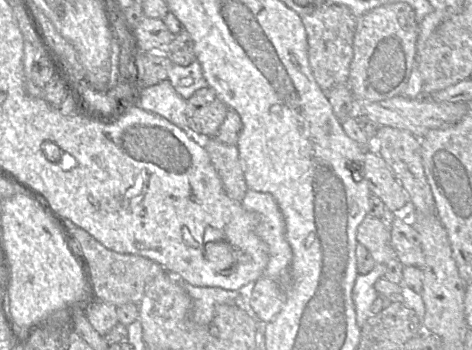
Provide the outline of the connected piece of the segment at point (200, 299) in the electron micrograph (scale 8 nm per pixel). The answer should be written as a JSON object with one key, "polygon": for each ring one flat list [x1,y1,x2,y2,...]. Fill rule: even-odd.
{"polygon":[[181,281,182,286,192,300,192,320,200,326,208,326,219,304,235,303,238,290,226,290,220,287,195,286]]}

